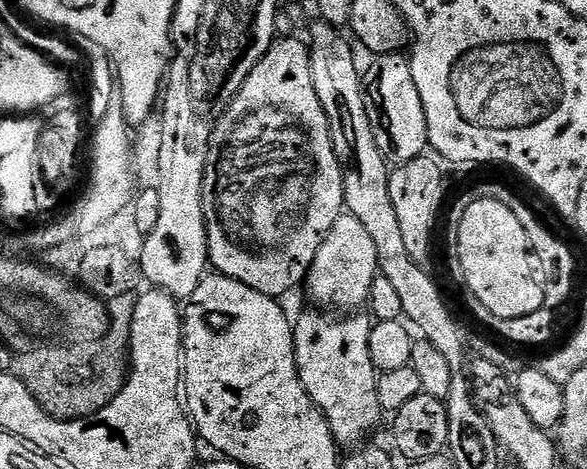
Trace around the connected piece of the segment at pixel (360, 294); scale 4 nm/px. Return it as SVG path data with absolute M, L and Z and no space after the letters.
M344 214L333 222L333 230L329 230L325 242L321 242L321 250L317 250L317 258L313 258L313 266L307 271L305 289L320 309L351 314L370 301L371 287L378 275L379 255L372 235L356 216Z

